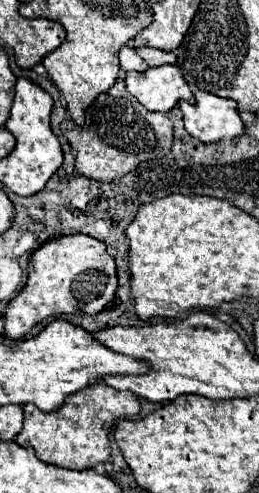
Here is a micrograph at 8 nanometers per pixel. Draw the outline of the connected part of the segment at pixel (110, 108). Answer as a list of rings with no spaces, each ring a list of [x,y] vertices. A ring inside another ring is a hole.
[[[121,77],[107,93],[93,101],[87,109],[83,127],[77,127],[73,121],[63,121],[61,133],[77,151],[75,169],[85,177],[93,177],[103,183],[111,183],[113,179],[127,175],[143,161],[165,157],[173,143],[171,119],[163,113],[151,113],[137,103],[137,99],[125,89],[125,79]]]

